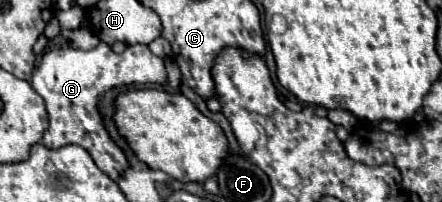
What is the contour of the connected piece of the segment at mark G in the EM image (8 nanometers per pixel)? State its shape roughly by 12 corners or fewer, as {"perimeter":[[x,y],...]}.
{"perimeter":[[148,45],[46,51],[30,81],[50,149],[80,145],[116,181],[128,167],[100,91],[166,83]]}

